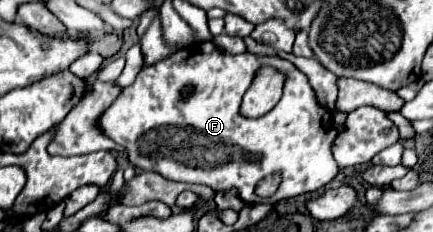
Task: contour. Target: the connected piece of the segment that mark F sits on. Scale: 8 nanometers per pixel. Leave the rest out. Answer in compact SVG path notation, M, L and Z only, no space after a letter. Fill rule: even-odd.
M195 42L177 50L173 56L145 66L135 82L127 86L117 100L103 112L99 118L101 130L119 146L125 148L129 162L141 170L153 170L161 176L175 182L203 184L213 190L237 190L239 198L247 204L251 202L279 202L283 198L293 198L299 194L315 192L329 184L339 172L337 162L331 154L331 144L339 130L331 120L331 112L317 102L317 96L303 72L299 72L291 62L277 56L257 56L251 52L245 54L225 54L213 42ZM269 64L279 68L285 76L283 100L279 100L277 110L267 112L261 118L243 118L239 114L239 104L253 80L253 70ZM193 86L193 92L183 98L183 88ZM269 174L281 174L279 190L269 198L259 198L255 186L261 178Z

